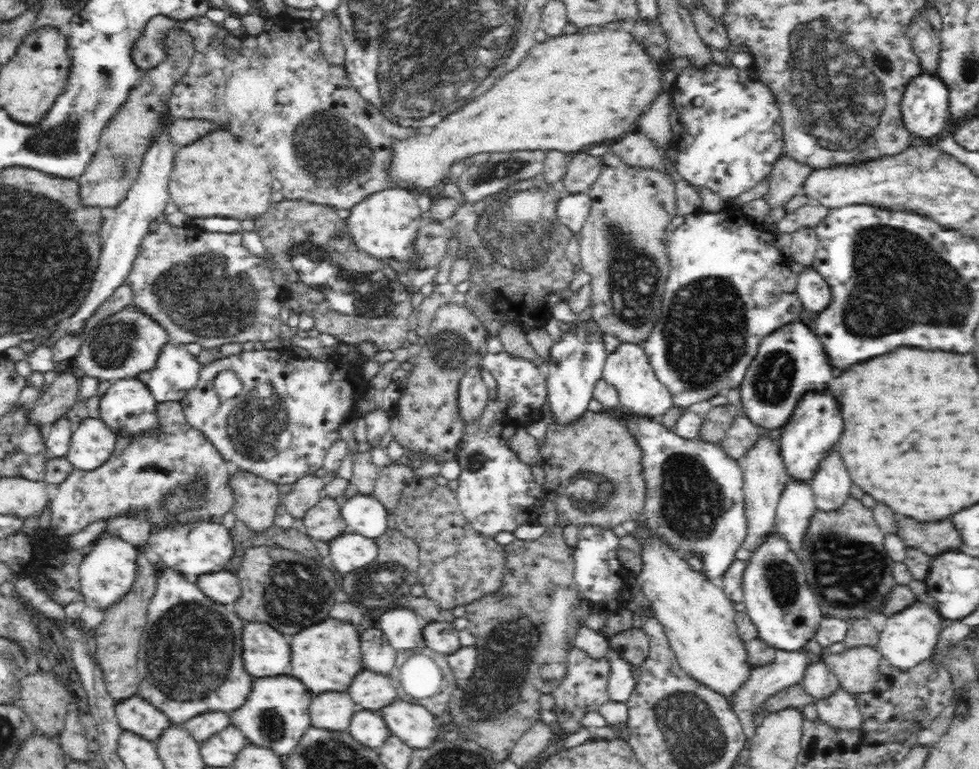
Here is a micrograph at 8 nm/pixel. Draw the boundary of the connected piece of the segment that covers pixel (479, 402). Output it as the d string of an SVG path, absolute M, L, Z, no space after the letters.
M478 367L467 370L463 374L459 382L458 403L465 422L470 422L480 414L488 400L488 394L490 394L490 388L480 376Z

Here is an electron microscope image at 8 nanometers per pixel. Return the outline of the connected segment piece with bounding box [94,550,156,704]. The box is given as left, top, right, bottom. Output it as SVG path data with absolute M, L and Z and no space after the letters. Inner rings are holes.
M141 550L139 564L140 571L138 572L136 584L124 596L124 600L116 602L115 605L110 606L106 610L105 620L95 629L94 634L94 641L97 647L94 658L102 669L108 693L116 704L132 698L132 694L138 692L138 680L136 680L136 676L138 676L138 670L136 670L138 642L143 632L144 624L147 622L147 606L152 598L156 580L154 567L144 557Z

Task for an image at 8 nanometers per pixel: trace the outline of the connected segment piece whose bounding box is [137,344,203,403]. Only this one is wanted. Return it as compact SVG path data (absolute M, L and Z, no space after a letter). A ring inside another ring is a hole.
M164 346L158 366L137 378L142 379L159 403L181 403L196 388L203 364L186 348Z

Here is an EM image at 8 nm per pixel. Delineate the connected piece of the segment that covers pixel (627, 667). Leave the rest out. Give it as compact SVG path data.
M609 646L606 654L607 672L607 692L611 700L627 701L637 686L634 680L634 664L629 662L627 654L623 648Z

